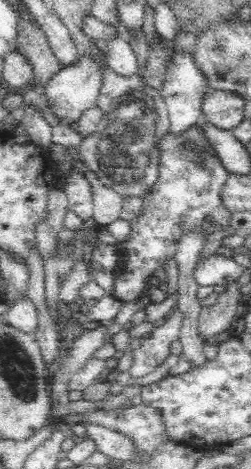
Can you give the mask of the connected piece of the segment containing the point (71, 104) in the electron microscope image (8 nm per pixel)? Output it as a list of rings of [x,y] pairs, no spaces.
[[[81,55],[78,65],[63,67],[48,81],[43,92],[60,124],[70,126],[80,120],[84,111],[95,107],[100,87],[101,71],[89,57]]]

